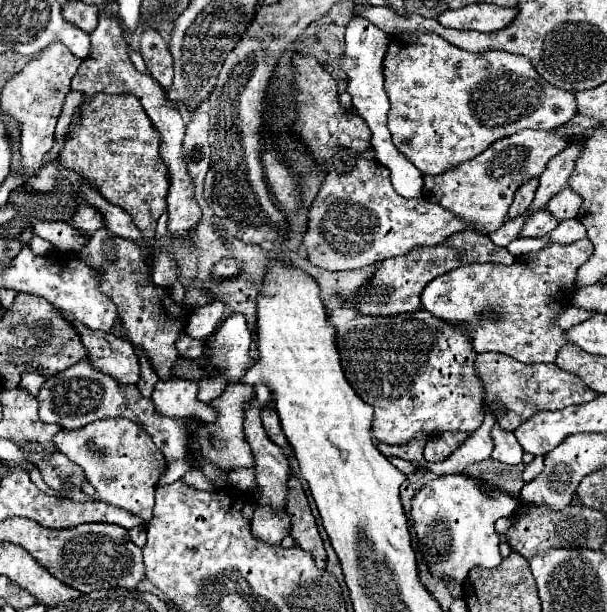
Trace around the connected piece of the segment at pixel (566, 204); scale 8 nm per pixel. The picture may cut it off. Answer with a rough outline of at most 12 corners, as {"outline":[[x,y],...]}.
{"outline":[[571,188],[551,198],[547,210],[557,220],[575,218],[583,198]]}

